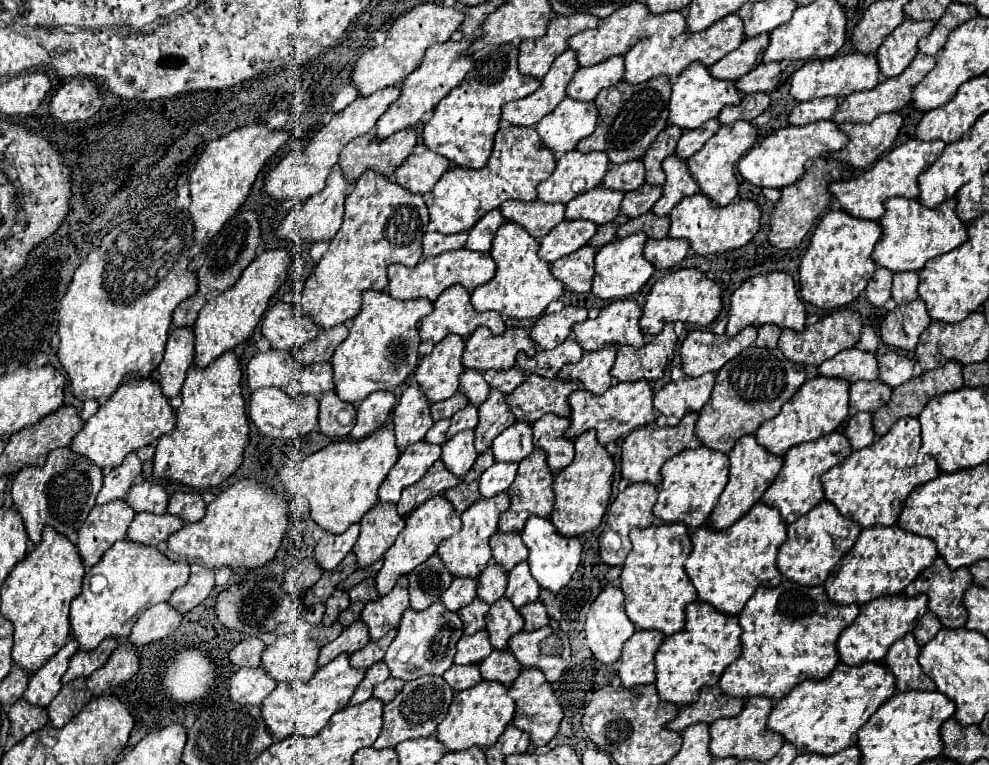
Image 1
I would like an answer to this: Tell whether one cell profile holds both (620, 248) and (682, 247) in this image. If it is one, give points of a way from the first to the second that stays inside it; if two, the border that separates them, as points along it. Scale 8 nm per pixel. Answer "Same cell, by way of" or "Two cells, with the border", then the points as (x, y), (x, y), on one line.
Two cells, with the border (649, 238), (646, 241), (644, 253), (646, 259), (652, 265), (654, 265), (656, 269)

